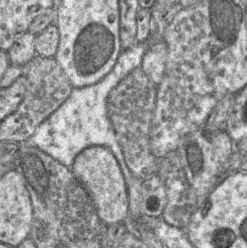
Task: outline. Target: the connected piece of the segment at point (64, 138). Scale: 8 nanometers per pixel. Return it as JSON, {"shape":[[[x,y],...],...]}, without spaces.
{"shape":[[[151,39],[146,42],[136,42],[133,46],[123,49],[112,70],[95,84],[73,88],[69,97],[35,130],[33,135],[24,143],[39,148],[51,157],[71,168],[75,157],[89,146],[105,146],[117,159],[126,186],[133,176],[125,163],[123,152],[118,143],[113,126],[107,113],[107,97],[110,91],[132,70],[141,66],[145,52],[152,45]]]}

